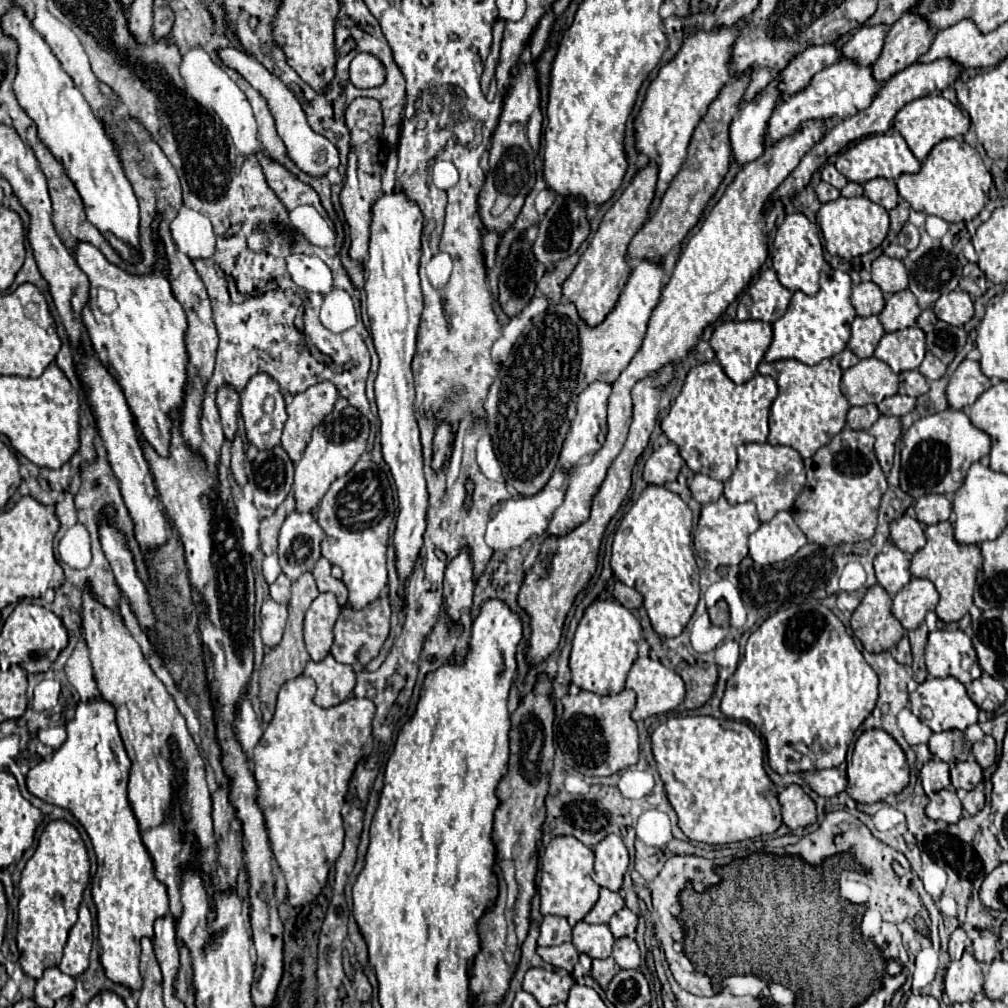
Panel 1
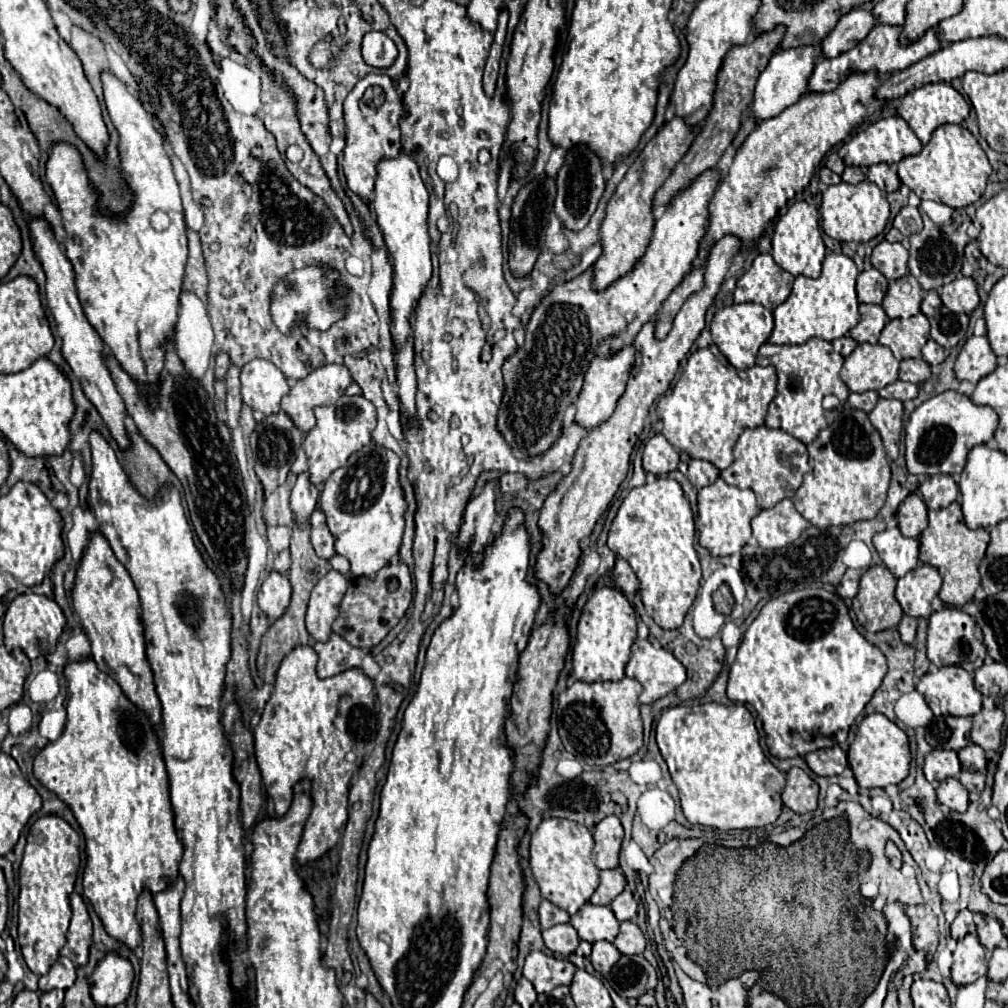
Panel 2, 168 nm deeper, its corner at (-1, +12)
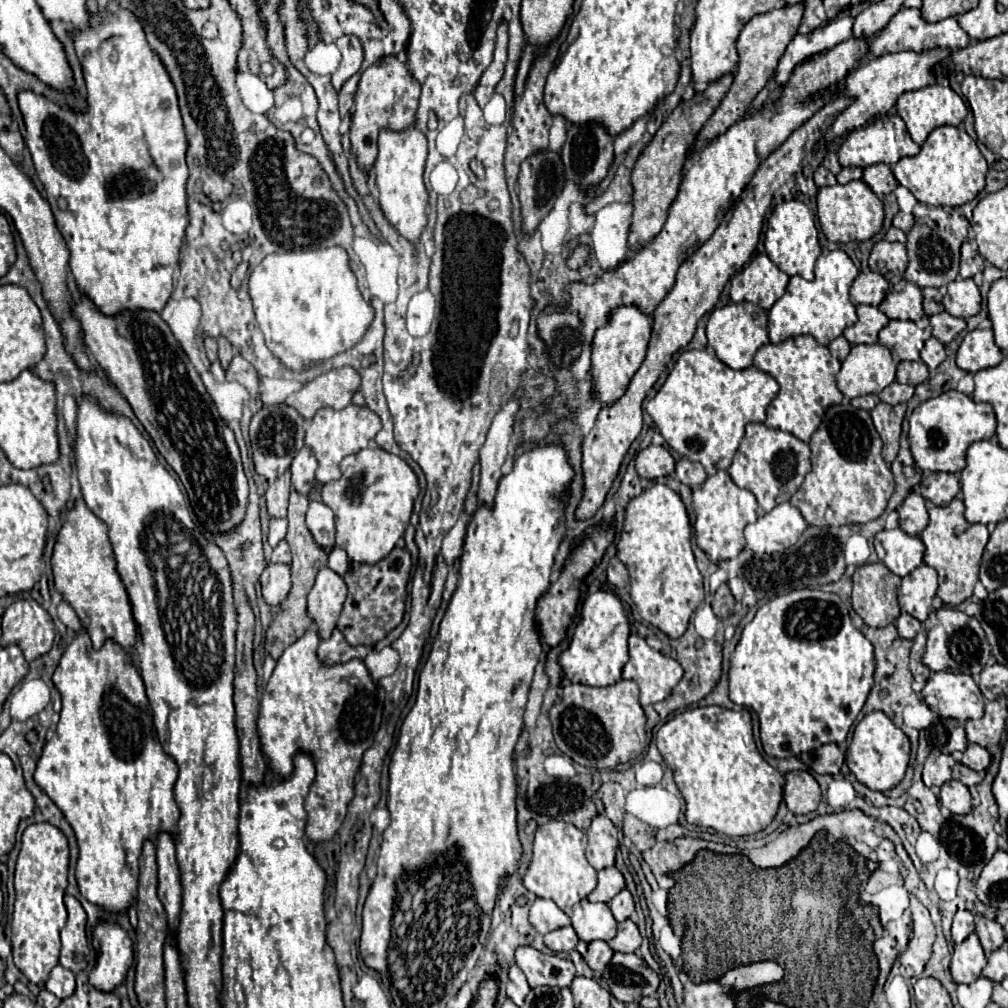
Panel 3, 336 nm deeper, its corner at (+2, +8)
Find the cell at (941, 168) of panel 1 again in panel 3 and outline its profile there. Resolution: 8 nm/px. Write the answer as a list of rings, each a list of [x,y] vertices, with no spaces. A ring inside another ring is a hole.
[[[938,126],[924,140],[922,150],[916,156],[900,158],[892,172],[896,180],[906,186],[922,204],[932,206],[962,206],[984,190],[984,180],[988,174],[988,164],[976,142],[956,126]]]

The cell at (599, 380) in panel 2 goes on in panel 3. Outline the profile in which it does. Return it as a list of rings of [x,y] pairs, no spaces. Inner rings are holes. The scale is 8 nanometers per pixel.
[[[636,306],[612,308],[606,326],[596,330],[592,348],[592,376],[594,376],[594,396],[602,400],[602,404],[612,404],[612,400],[618,400],[626,392],[632,376],[636,374],[646,356],[650,332],[652,332],[652,316],[644,314]]]

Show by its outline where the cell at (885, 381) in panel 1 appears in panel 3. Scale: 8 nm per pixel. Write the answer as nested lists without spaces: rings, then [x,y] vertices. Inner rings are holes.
[[[858,344],[836,374],[838,390],[848,398],[880,394],[896,378],[896,364],[882,344]]]

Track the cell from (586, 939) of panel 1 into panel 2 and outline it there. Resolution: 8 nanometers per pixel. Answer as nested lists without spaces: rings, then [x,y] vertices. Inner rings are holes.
[[[587,902],[577,914],[571,916],[571,926],[579,932],[579,938],[585,942],[607,940],[613,942],[619,932],[619,922],[609,906],[595,906]]]

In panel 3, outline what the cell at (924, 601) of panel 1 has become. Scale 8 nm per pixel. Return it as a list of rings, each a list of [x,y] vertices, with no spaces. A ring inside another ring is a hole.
[[[928,564],[918,566],[908,576],[902,578],[898,590],[900,608],[916,616],[920,622],[924,622],[932,612],[932,598],[936,596],[936,588],[938,588],[936,570],[930,568]]]

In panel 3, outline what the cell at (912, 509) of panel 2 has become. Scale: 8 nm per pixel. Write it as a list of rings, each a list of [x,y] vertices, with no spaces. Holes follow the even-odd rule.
[[[912,492],[902,506],[898,508],[900,514],[900,528],[904,532],[908,532],[910,536],[920,534],[926,526],[928,526],[928,510],[926,510],[926,502],[918,492]]]

